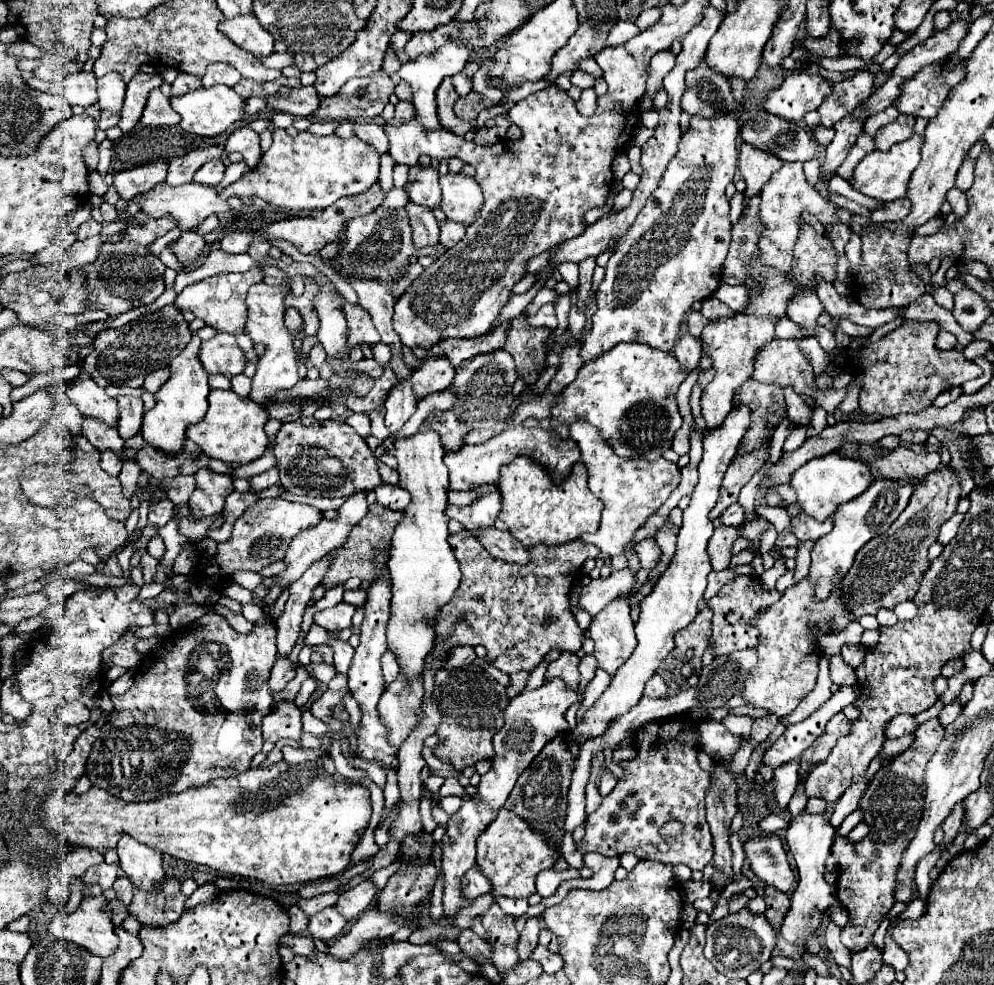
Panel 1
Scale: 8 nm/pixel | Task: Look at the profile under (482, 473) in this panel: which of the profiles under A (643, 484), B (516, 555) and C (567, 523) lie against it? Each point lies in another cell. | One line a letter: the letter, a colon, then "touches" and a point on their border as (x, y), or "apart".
A: touches (578, 446)
B: apart
C: touches (540, 465)

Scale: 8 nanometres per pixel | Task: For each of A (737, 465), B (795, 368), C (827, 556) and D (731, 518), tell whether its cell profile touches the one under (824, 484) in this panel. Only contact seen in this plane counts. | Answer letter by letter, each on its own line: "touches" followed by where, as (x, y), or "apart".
A: apart
B: apart
C: touches (854, 498)
D: apart

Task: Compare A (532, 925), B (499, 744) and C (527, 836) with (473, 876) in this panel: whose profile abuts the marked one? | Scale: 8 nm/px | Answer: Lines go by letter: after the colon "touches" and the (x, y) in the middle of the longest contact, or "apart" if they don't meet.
A: apart
B: touches (462, 884)
C: touches (486, 877)

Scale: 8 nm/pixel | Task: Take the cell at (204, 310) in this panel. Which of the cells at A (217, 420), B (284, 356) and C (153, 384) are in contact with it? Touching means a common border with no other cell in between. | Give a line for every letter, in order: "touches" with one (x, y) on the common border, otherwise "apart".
A: apart
B: touches (246, 304)
C: apart

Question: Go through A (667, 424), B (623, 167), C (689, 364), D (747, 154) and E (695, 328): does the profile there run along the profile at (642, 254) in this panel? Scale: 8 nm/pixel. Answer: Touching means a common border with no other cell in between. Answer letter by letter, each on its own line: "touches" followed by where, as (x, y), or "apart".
A: touches (629, 341)
B: apart
C: touches (677, 341)
D: touches (737, 154)
E: touches (686, 317)

